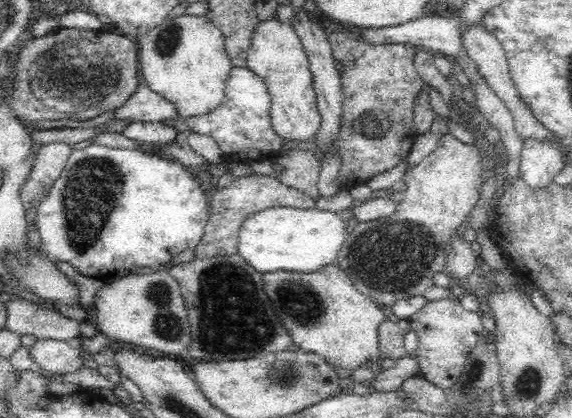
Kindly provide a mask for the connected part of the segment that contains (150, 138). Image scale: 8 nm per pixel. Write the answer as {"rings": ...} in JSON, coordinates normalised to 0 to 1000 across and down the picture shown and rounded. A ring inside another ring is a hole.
{"rings":[[[231,292],[206,304],[210,318],[229,335],[240,335],[262,349],[281,352],[308,335],[309,311],[278,294]]]}

